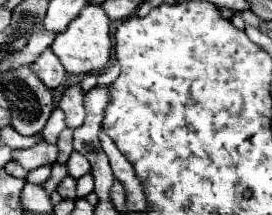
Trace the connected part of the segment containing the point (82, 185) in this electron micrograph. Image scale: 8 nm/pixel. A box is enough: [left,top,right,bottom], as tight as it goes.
[76,175,94,197]

